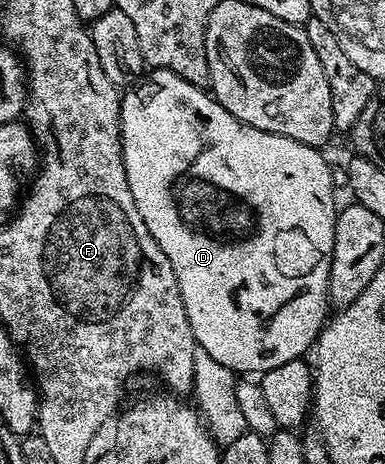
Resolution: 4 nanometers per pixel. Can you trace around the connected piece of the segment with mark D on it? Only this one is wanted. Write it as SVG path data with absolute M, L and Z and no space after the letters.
M164 68L150 69L138 83L122 93L119 123L123 130L123 161L133 202L137 202L137 210L149 234L153 234L165 258L169 258L173 274L177 274L181 302L185 302L185 314L189 314L189 326L193 330L196 345L203 348L209 358L221 362L221 366L230 368L236 374L262 374L273 370L273 366L306 357L306 352L318 341L319 334L329 319L327 287L333 258L337 203L335 204L335 184L331 181L331 168L322 156L324 153L293 138L257 130L233 118L233 114L229 114L225 106L215 101L210 91L193 86L185 82L185 78L173 74L173 70Z

